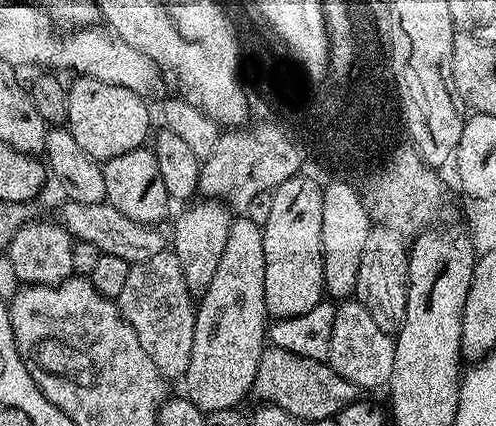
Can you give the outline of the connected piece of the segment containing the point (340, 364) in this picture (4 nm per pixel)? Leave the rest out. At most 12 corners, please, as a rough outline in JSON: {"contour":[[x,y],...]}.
{"contour":[[368,307],[336,308],[328,364],[359,390],[389,382],[394,337]]}

